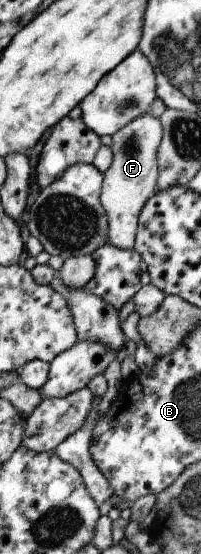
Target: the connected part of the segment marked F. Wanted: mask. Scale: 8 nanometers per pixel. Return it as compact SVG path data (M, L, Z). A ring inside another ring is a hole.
M141 114L122 129L111 134L110 152L112 161L103 172L101 202L108 218L108 241L106 244L120 250L133 248L137 218L142 206L154 194L157 181L157 148L162 136L160 121L150 114Z

